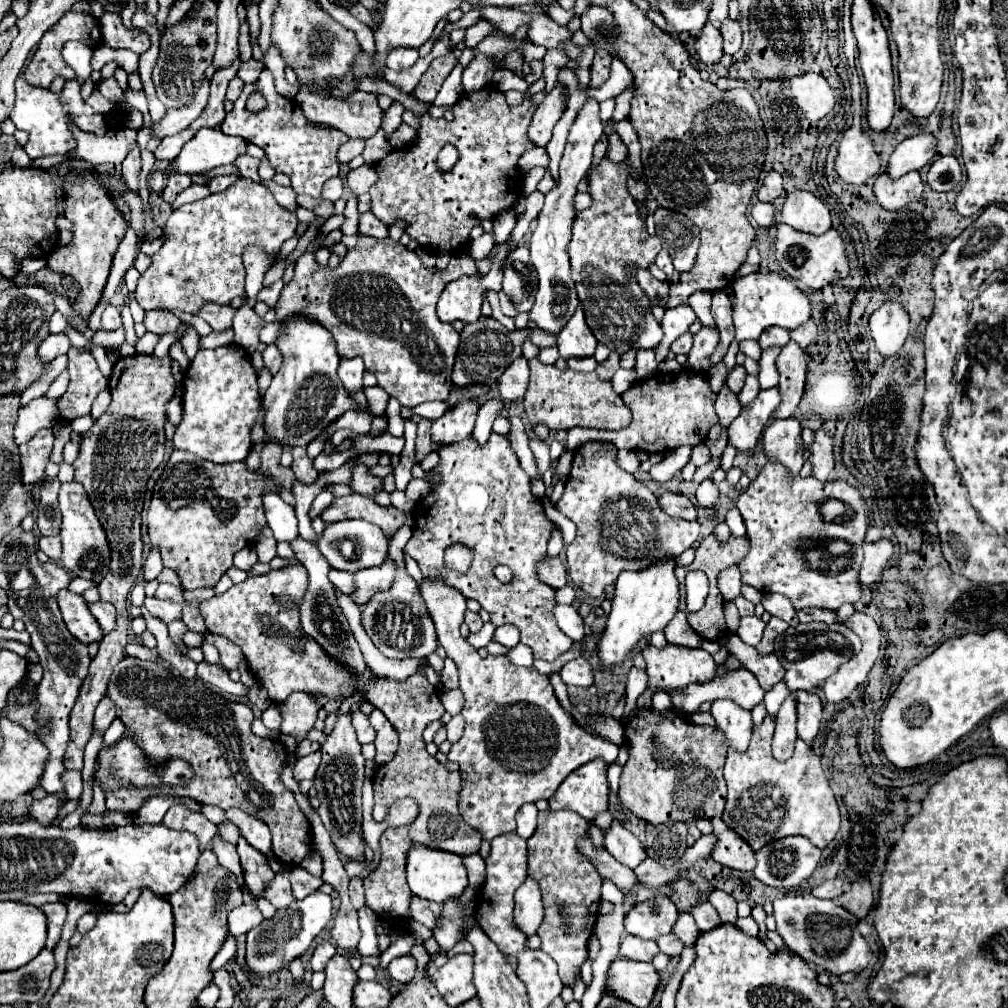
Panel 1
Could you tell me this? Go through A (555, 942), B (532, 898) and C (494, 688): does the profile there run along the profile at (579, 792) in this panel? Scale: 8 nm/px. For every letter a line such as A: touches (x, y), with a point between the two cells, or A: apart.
A: touches (571, 811)
B: apart
C: touches (575, 770)

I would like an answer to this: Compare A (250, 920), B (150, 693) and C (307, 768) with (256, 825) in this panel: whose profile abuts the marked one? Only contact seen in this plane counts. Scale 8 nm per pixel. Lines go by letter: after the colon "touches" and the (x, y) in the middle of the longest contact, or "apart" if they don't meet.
A: apart
B: touches (259, 819)
C: apart

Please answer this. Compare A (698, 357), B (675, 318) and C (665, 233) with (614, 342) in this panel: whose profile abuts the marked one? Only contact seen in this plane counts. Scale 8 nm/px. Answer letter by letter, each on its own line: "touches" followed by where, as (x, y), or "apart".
A: apart
B: touches (663, 335)
C: touches (660, 241)

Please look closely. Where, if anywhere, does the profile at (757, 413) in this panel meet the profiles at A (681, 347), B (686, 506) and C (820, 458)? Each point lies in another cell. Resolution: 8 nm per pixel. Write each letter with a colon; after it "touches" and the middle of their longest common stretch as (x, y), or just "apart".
A: apart
B: apart
C: apart

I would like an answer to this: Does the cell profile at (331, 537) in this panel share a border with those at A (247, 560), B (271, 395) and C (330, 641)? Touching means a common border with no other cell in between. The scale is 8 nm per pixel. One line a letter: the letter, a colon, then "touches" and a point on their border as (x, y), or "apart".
A: apart
B: apart
C: touches (323, 556)

